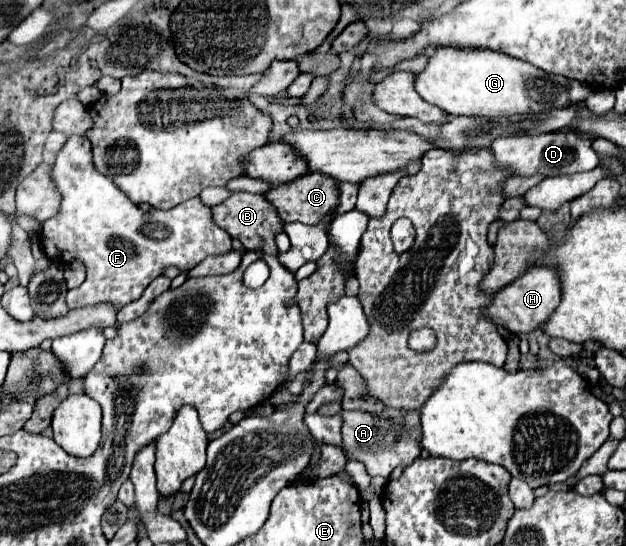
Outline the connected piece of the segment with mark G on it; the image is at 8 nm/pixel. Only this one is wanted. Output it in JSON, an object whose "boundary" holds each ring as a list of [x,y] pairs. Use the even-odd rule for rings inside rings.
{"boundary":[[[435,47],[425,69],[415,75],[415,89],[429,105],[435,105],[449,115],[489,119],[543,113],[551,103],[565,107],[569,103],[581,103],[593,93],[587,83],[565,81],[561,75],[549,75],[531,63],[513,59],[511,55],[457,47]]]}

